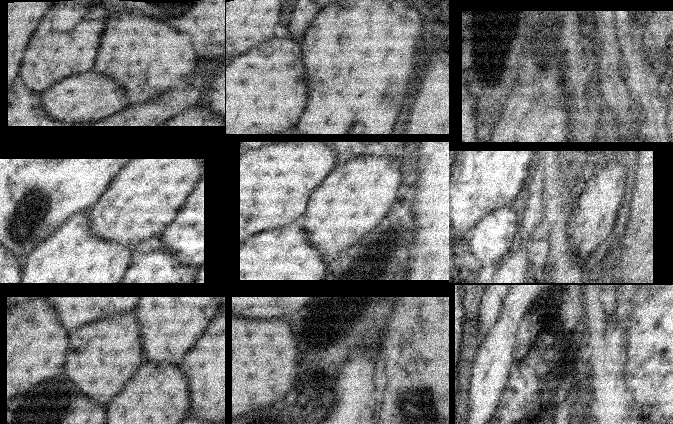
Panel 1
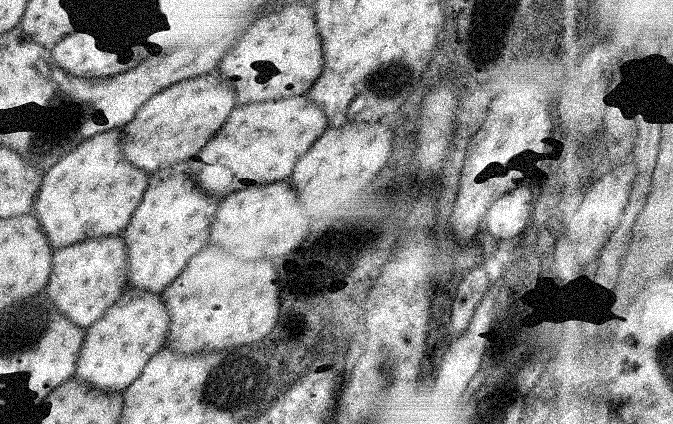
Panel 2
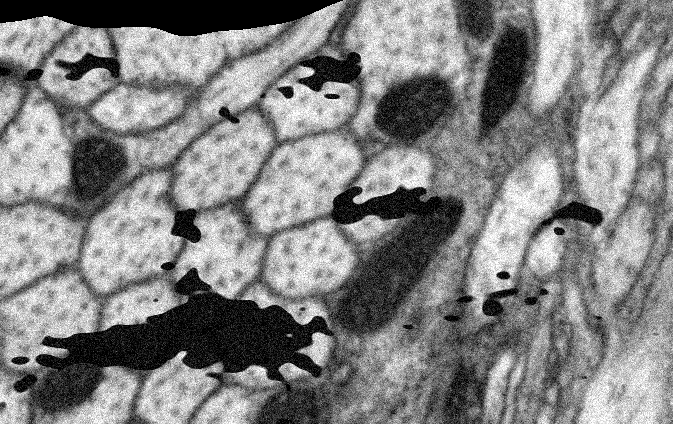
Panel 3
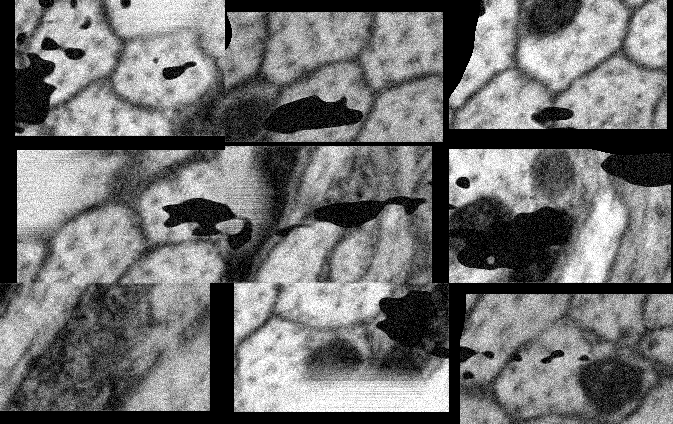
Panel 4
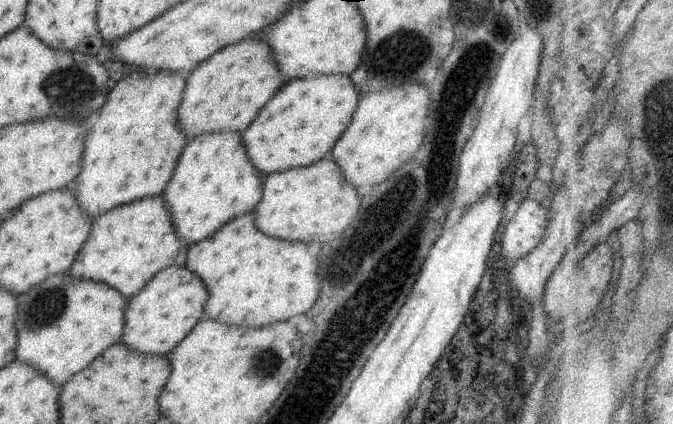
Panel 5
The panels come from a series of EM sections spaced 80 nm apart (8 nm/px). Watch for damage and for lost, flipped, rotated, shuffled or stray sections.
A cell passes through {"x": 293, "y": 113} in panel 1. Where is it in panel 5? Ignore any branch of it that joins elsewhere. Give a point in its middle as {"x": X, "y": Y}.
{"x": 327, "y": 35}

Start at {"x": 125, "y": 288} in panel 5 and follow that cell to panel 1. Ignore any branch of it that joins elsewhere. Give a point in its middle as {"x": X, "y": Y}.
{"x": 102, "y": 356}

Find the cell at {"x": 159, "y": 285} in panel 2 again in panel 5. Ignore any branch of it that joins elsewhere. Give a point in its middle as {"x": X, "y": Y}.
{"x": 212, "y": 183}

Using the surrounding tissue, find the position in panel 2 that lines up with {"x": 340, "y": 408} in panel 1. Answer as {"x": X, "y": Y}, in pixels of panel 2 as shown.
{"x": 309, "y": 359}

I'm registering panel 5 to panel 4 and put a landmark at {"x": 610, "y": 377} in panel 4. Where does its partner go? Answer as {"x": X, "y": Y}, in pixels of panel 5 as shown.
{"x": 70, "y": 84}

